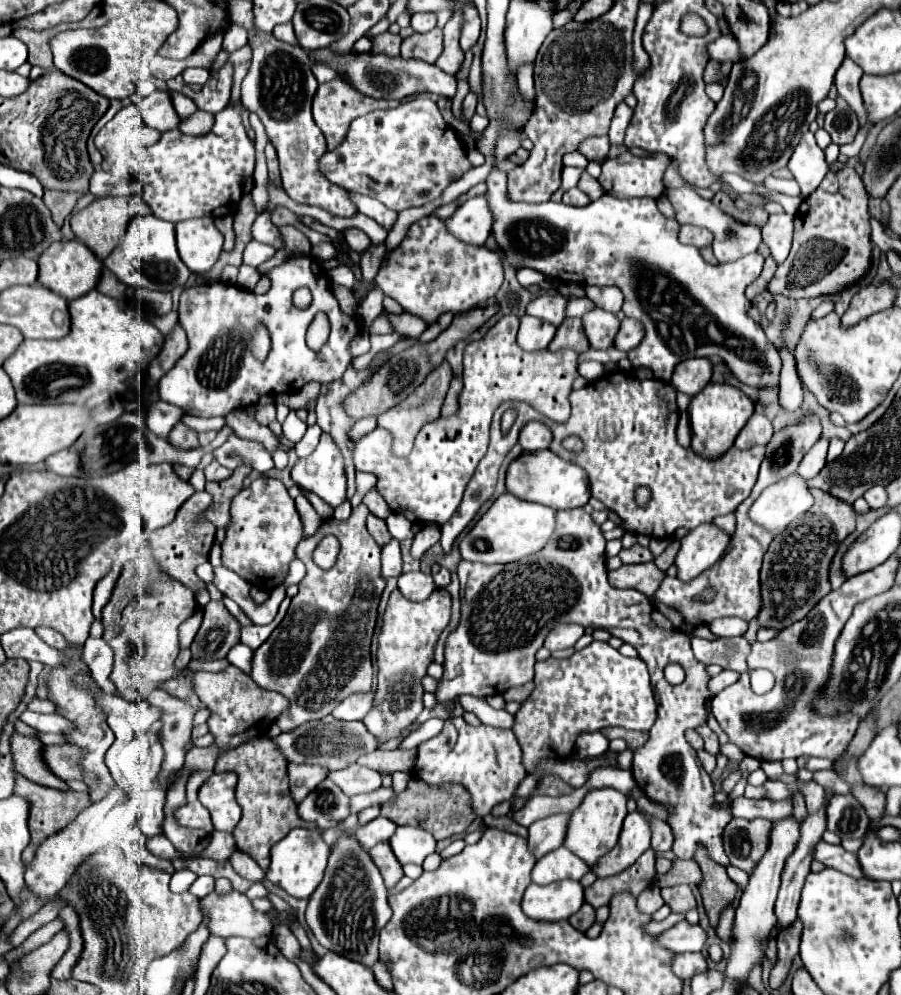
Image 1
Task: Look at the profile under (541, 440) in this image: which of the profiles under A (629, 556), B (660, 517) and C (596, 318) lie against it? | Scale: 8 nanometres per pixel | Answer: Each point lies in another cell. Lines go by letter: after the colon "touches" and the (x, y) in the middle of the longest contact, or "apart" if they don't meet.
A: apart
B: touches (550, 430)
C: apart

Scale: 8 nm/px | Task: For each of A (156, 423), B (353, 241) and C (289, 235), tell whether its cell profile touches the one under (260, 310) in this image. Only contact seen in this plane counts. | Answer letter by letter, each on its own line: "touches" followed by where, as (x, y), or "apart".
A: touches (173, 404)
B: apart
C: touches (300, 255)

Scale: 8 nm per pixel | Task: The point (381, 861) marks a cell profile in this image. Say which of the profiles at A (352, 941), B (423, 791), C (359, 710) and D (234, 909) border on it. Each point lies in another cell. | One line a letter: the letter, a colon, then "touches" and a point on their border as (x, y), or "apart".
A: touches (378, 869)
B: apart
C: apart
D: apart

